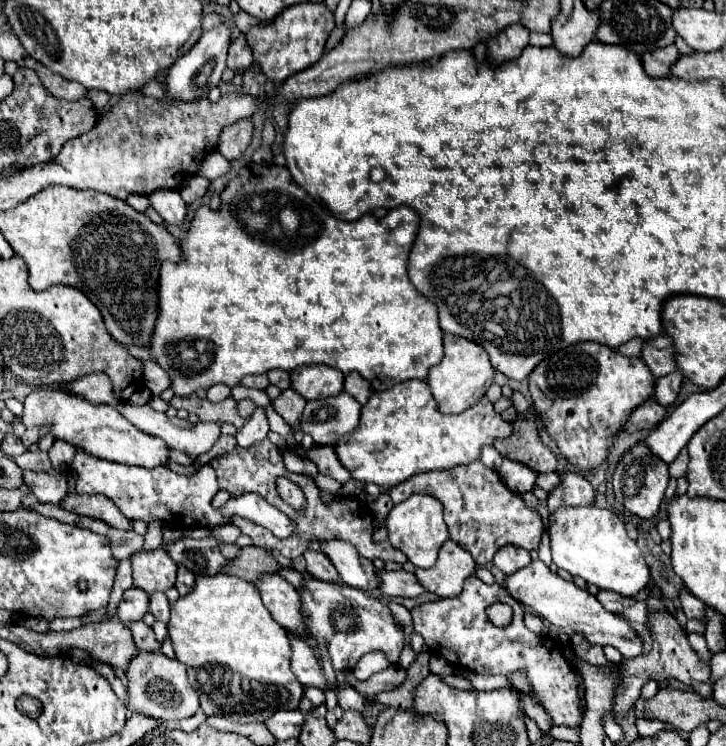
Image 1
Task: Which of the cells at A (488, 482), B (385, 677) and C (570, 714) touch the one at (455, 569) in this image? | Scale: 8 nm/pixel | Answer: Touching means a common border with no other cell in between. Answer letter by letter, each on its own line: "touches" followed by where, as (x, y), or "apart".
A: touches (465, 549)
B: apart
C: touches (460, 591)

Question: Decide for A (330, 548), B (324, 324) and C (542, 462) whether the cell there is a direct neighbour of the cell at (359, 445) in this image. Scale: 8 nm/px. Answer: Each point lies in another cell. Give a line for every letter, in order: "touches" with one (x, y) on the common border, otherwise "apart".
A: apart
B: touches (406, 380)
C: touches (508, 437)

